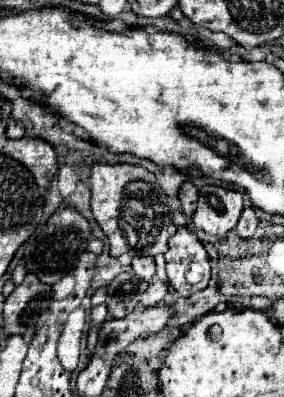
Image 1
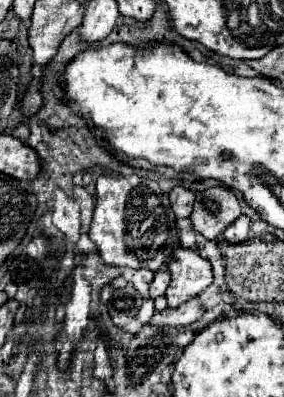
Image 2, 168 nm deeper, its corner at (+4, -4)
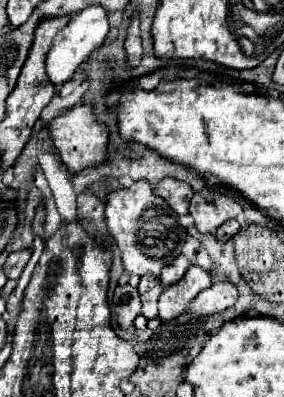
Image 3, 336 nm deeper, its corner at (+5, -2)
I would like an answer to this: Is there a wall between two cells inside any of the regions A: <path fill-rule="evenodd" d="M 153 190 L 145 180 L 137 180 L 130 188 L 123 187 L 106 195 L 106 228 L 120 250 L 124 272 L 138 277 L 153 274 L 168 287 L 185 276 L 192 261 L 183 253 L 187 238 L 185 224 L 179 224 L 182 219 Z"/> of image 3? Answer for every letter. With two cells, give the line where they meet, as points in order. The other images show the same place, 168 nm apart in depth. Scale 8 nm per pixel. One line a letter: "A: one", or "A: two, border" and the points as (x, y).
A: two, border (182, 253), (177, 255), (160, 272), (160, 278)

